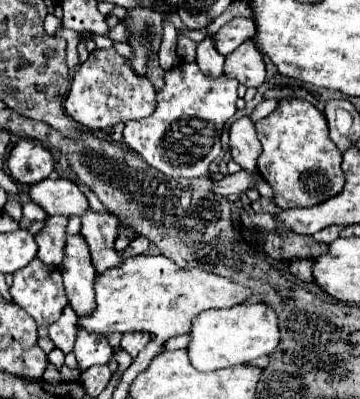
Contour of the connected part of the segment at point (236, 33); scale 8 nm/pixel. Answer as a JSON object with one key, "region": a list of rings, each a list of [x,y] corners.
{"region":[[[238,17],[238,19],[232,19],[230,23],[226,23],[224,27],[220,27],[220,31],[214,35],[214,45],[222,55],[228,55],[240,43],[248,41],[250,37],[254,37],[254,33],[256,33],[254,19]]]}

